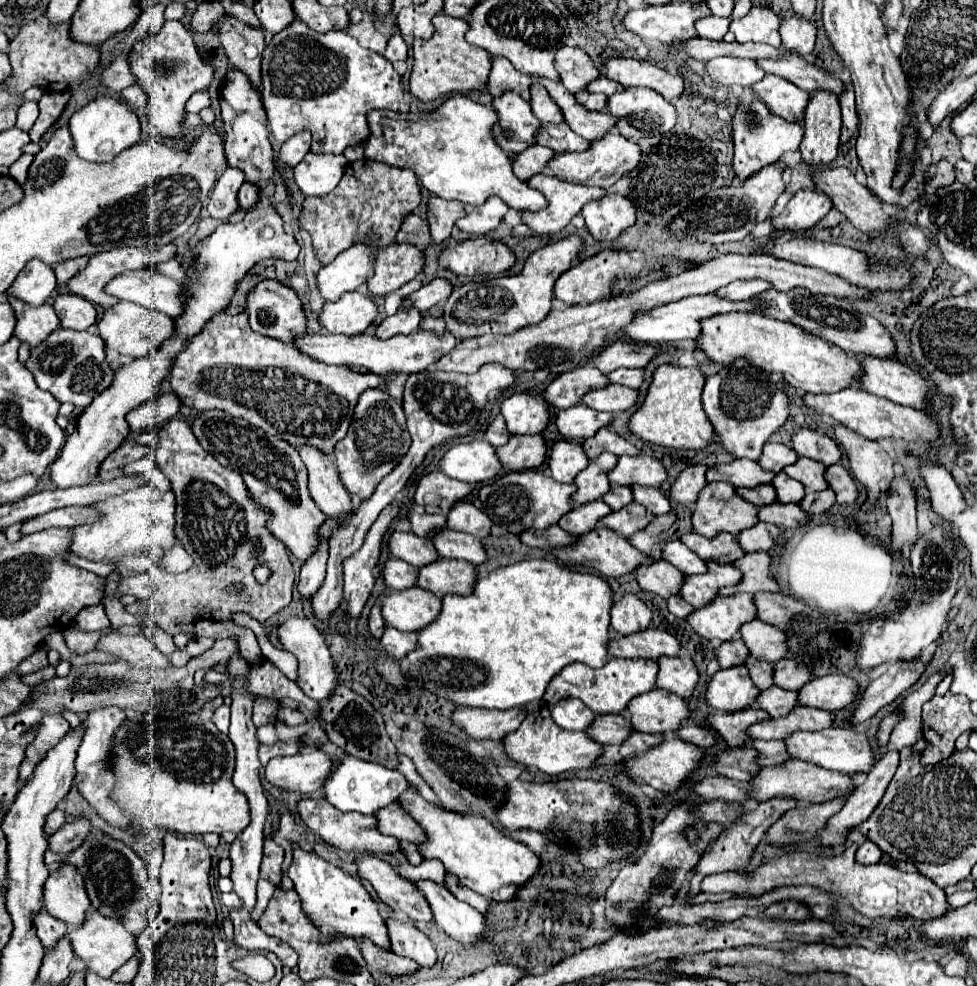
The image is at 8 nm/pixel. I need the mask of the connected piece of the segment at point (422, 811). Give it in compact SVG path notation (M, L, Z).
M409 787L401 797L401 809L415 815L417 823L421 821L421 827L425 827L425 833L429 835L429 843L419 847L421 855L425 859L439 859L445 865L445 871L455 875L461 885L489 901L515 899L517 891L539 871L539 857L527 845L497 831L497 827L485 821L485 817L461 817L457 813L449 813L425 801L413 787Z

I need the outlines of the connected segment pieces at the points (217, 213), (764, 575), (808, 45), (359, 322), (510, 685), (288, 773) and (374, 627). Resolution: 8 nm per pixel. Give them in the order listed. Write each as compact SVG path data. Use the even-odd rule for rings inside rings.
M225 169L225 173L217 179L207 203L207 211L211 217L229 219L237 211L237 191L243 185L245 175L239 169Z
M747 553L745 557L737 559L737 563L733 563L741 573L743 579L737 587L727 587L721 589L721 595L735 595L739 591L747 591L747 593L759 593L759 591L779 591L777 581L771 577L769 565L771 565L771 557L769 553Z
M787 15L781 19L779 35L781 35L781 43L785 49L801 57L807 57L813 51L817 27L809 19L803 19L799 15Z
M351 291L341 295L337 301L327 301L323 313L319 315L319 323L329 333L343 335L359 335L363 333L377 317L377 305L371 297L361 291Z
M531 559L531 561L521 561L521 563L513 563L509 567L497 569L493 573L489 573L487 577L479 577L475 583L475 591L467 597L463 595L447 595L443 599L443 609L437 617L437 621L433 621L433 625L425 627L425 631L419 631L419 649L411 651L407 655L407 661L411 663L411 673L415 675L415 683L421 683L421 687L429 689L431 693L451 699L461 707L485 707L485 709L511 709L511 707L519 707L531 701L539 701L549 685L549 681L569 663L585 663L593 669L601 667L607 663L607 643L609 643L609 609L613 605L613 591L609 587L609 583L595 575L595 573L587 573L587 571L573 571L567 569L563 565L557 565L555 561L549 559Z
M309 747L293 757L271 759L265 777L269 783L297 793L319 793L333 769L333 757L325 751Z
M375 603L373 609L371 609L371 615L369 615L369 631L371 631L371 635L375 639L379 639L383 635L385 627L387 627L387 623L385 623L385 619L381 615L381 603Z

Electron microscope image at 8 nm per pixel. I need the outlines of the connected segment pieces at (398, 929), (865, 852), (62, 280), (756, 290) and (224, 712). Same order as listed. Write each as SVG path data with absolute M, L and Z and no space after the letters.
M387 919L387 929L393 943L393 953L417 961L419 967L433 967L437 963L437 953L429 937L421 929L413 927L413 923L401 919Z
M865 841L865 843L857 849L857 853L855 853L855 861L857 861L857 863L863 863L863 865L879 863L881 855L883 855L881 849L879 849L873 841Z
M75 257L75 259L67 259L67 261L61 261L61 263L53 265L53 273L55 273L57 283L65 285L73 275L77 275L81 269L85 269L87 259L89 257Z
M765 279L733 281L733 283L725 285L725 287L721 287L721 291L717 291L717 295L727 295L727 299L751 299L751 297L761 295L767 289L771 289L771 285Z
M221 705L213 711L213 717L211 721L215 723L215 727L221 731L221 733L227 733L229 729L229 707L227 705Z

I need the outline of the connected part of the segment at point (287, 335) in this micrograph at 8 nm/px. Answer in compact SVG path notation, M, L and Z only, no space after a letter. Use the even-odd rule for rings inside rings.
M261 281L247 297L247 315L249 315L249 325L253 327L253 331L279 339L283 343L293 345L297 337L301 337L305 333L307 327L307 317L303 313L301 301L295 295L293 289L281 285L279 281Z

